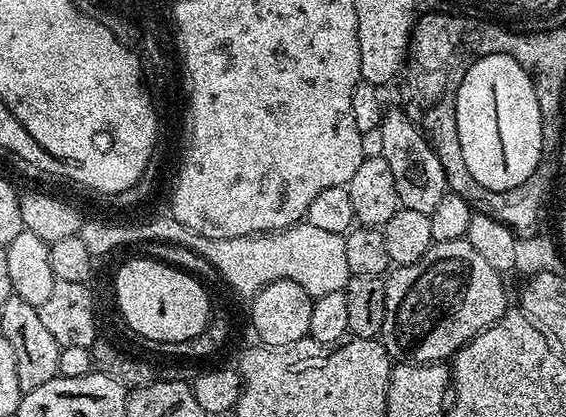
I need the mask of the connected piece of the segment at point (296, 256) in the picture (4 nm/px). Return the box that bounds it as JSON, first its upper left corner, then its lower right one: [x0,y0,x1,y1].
[140,216,350,299]

